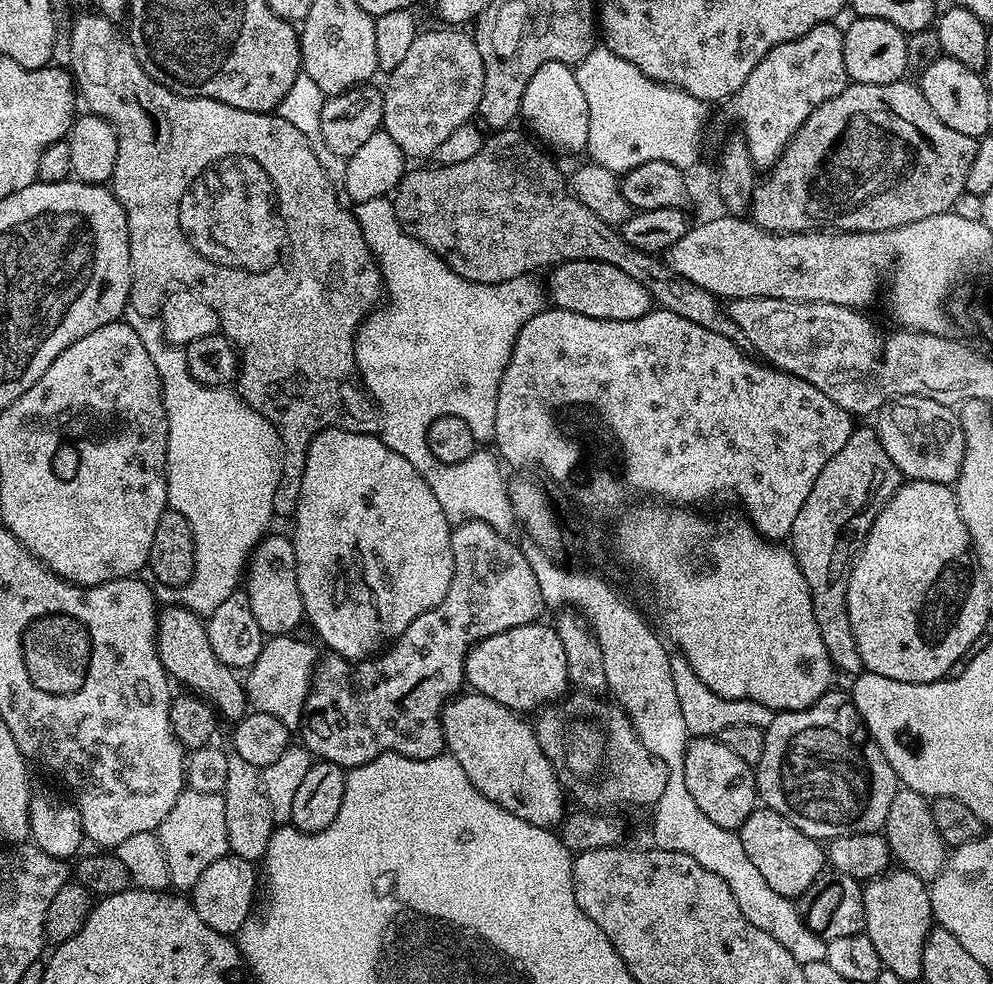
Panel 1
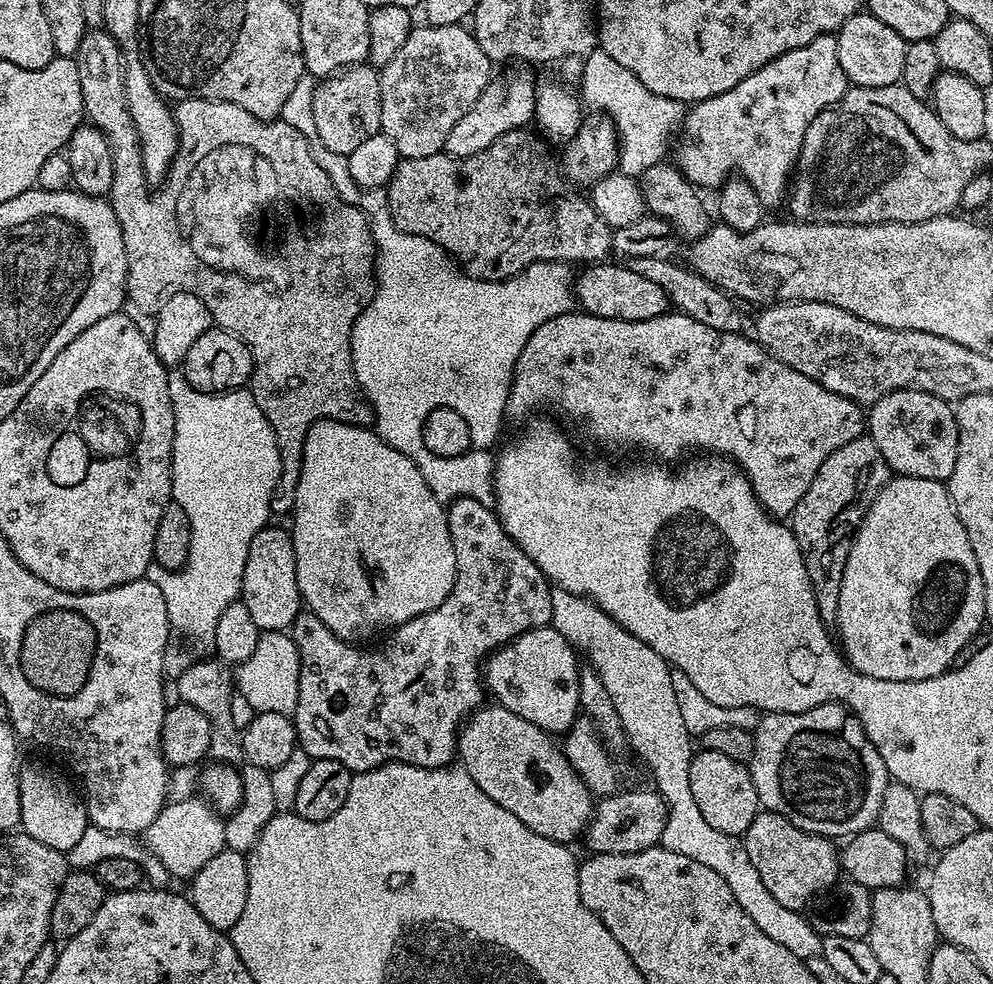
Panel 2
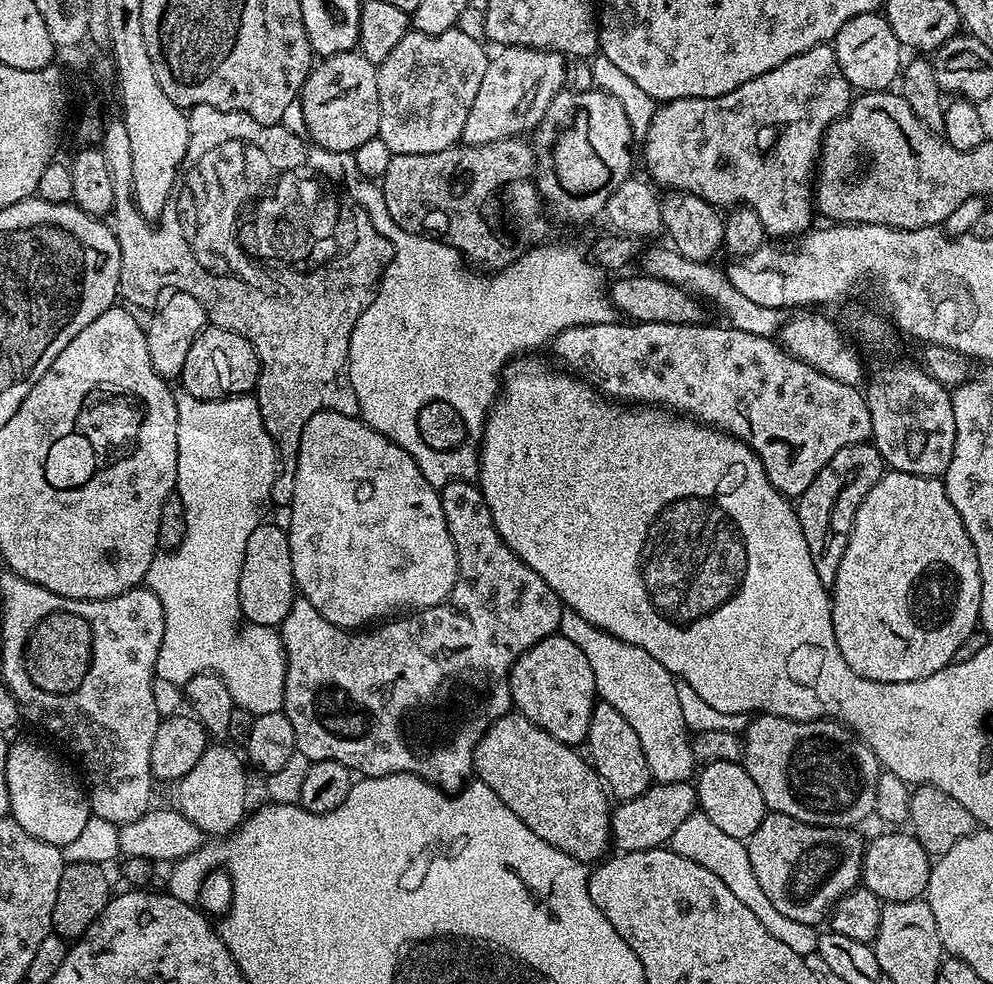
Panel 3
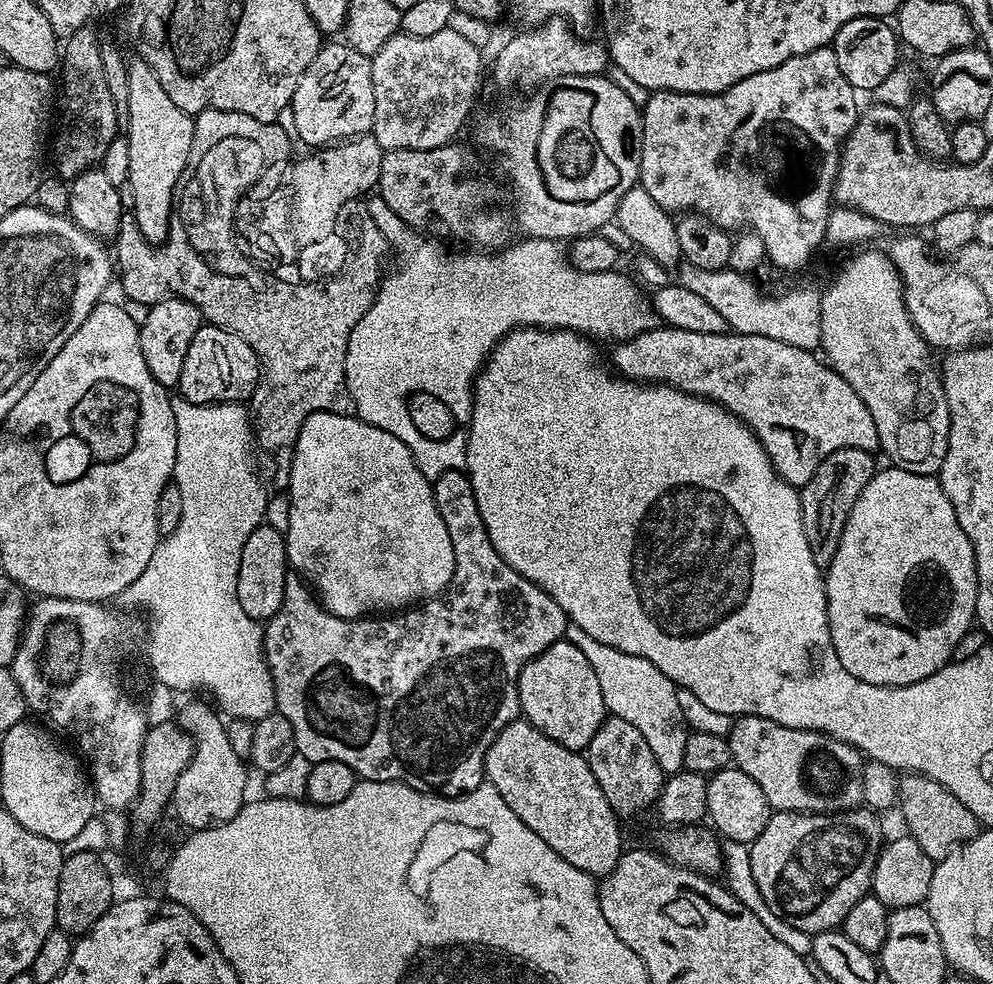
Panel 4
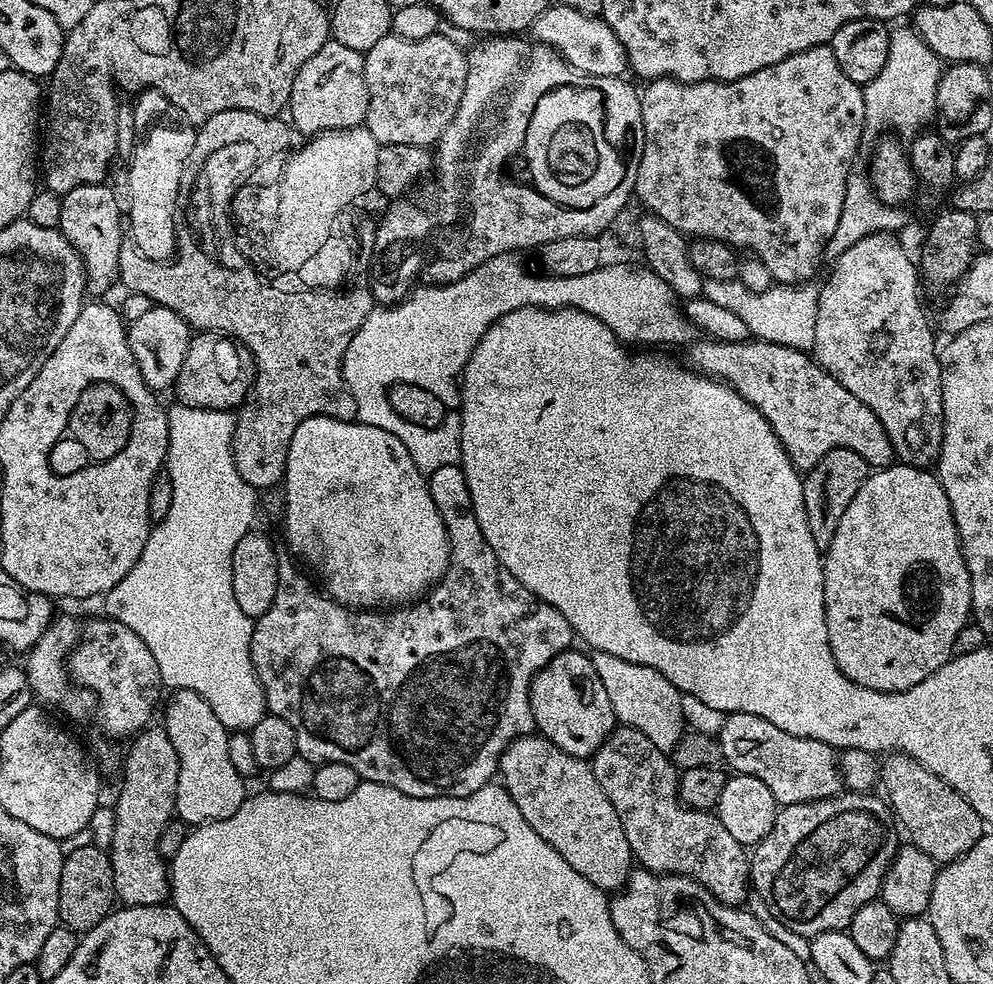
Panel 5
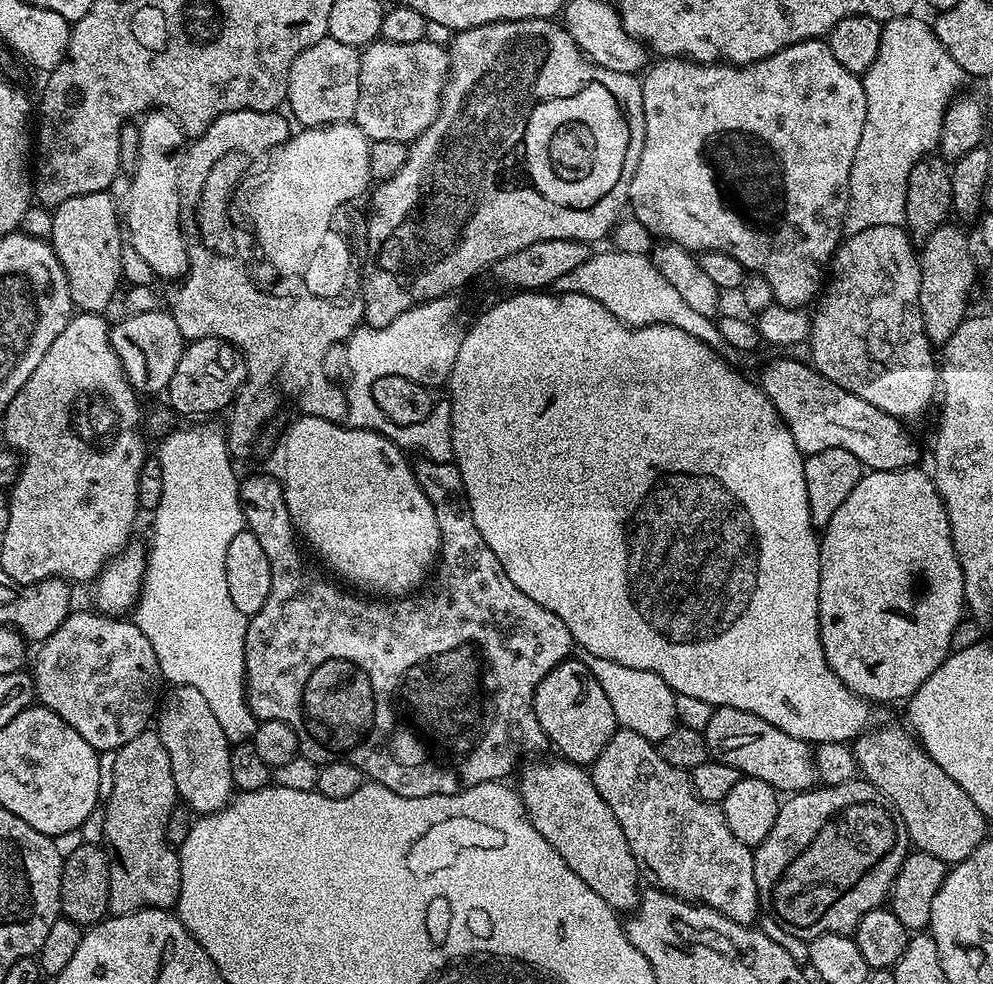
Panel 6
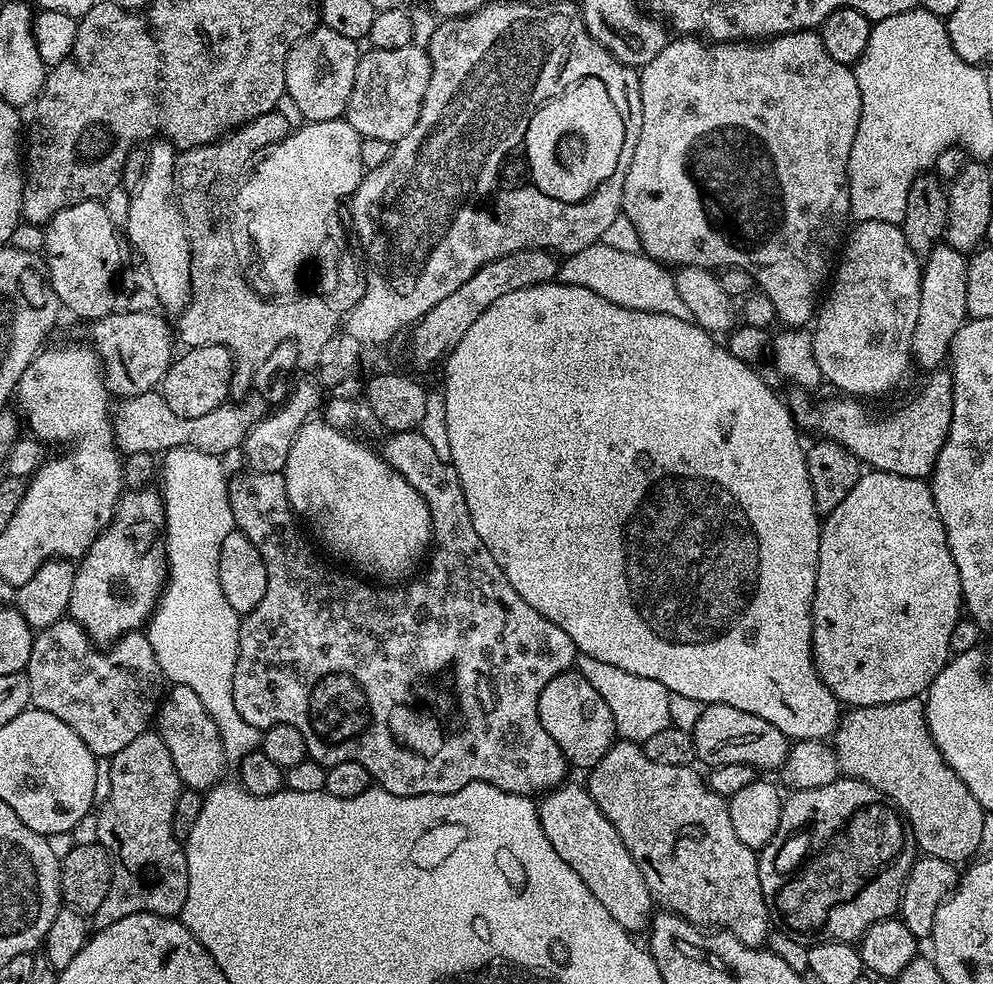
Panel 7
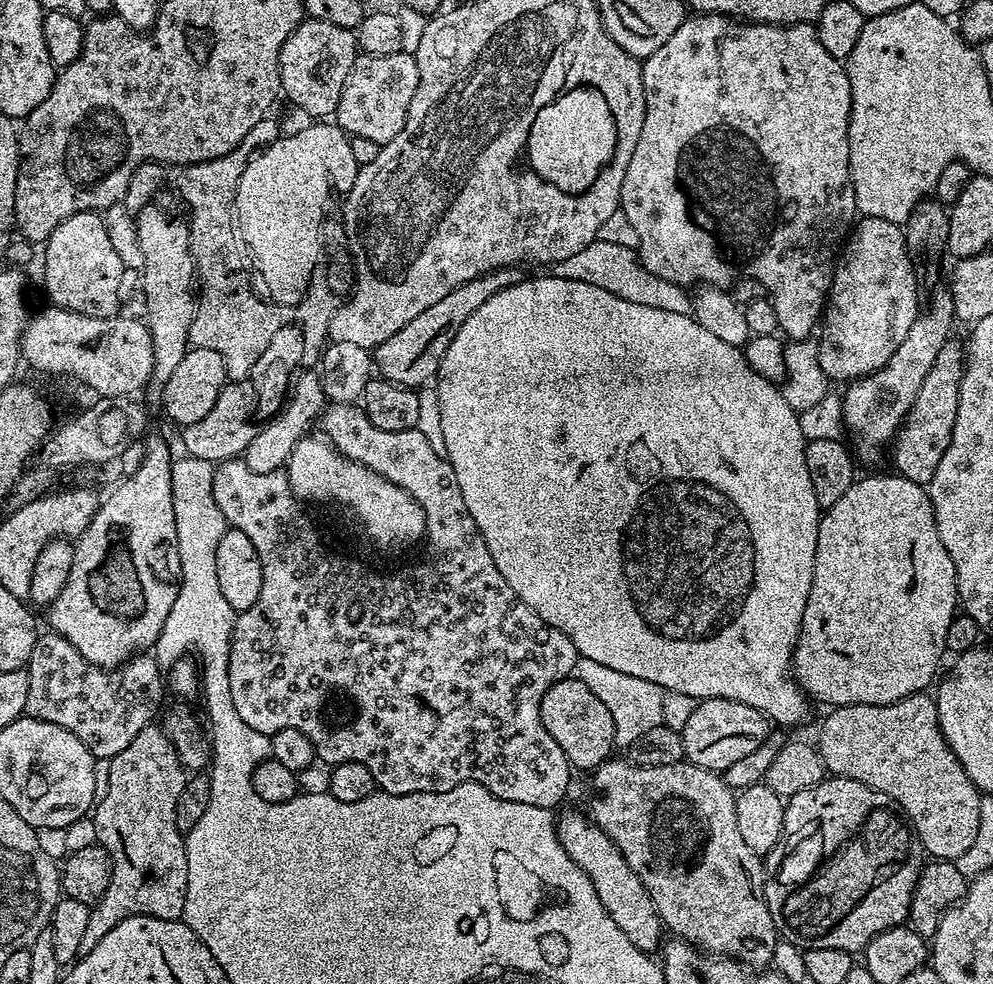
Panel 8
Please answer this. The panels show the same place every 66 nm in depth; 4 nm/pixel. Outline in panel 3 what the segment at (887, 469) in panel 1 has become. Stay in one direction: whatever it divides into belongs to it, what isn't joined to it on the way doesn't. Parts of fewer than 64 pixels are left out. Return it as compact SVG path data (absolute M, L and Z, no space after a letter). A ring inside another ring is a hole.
M871 442L851 444L840 448L822 470L806 486L806 490L795 501L798 522L802 526L802 534L806 534L806 546L810 546L810 558L814 562L814 571L825 586L836 583L838 566L842 566L842 554L846 554L846 546L850 538L850 530L854 518L858 514L858 506L866 494L881 480L886 471L884 459L880 451Z

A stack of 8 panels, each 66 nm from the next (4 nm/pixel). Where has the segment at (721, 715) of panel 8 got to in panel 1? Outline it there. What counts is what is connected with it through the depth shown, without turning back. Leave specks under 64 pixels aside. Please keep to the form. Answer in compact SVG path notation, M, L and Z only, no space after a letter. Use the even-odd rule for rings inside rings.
M829 690L809 708L797 712L777 712L770 726L764 729L762 756L754 766L756 791L763 807L772 808L799 832L817 842L827 842L836 836L853 836L867 832L879 833L890 811L890 802L898 790L898 781L890 762L864 727L856 703L847 691Z

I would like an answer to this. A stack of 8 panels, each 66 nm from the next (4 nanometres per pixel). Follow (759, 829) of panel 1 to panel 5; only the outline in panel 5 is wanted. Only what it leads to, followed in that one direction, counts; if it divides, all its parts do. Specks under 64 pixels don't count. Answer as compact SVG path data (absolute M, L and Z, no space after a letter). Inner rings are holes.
M844 790L839 796L814 802L785 804L777 811L770 834L751 849L750 884L755 895L770 906L770 914L774 914L782 926L809 938L823 932L843 932L866 902L879 897L884 875L898 847L894 813L881 800L876 794Z

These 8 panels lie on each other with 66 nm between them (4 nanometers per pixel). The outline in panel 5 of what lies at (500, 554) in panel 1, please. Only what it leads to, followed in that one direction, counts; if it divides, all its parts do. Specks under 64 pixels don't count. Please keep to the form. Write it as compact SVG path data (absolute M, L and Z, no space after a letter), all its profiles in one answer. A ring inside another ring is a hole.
M459 463L434 470L428 476L428 489L434 498L438 514L442 514L450 546L448 569L431 592L411 606L404 606L399 610L353 610L333 600L319 587L316 589L296 569L295 559L292 561L281 558L278 562L278 590L274 590L274 602L270 602L270 610L266 610L266 614L255 617L252 626L250 658L254 662L258 682L264 691L267 711L278 718L286 718L286 722L294 726L294 738L298 738L297 753L311 760L313 764L319 766L326 762L346 762L346 766L354 766L361 781L378 782L382 786L402 790L402 794L410 794L414 798L469 796L474 794L474 790L489 784L497 775L500 755L512 745L517 736L533 735L532 711L528 701L532 680L555 656L573 647L574 633L570 622L566 622L566 618L562 618L562 614L558 614L554 606L526 590L526 586L522 586L522 582L518 582L518 578L514 578L510 570L501 566L498 554L490 550L490 542L486 542L478 526L478 518L474 518L470 486L466 486L466 474Z

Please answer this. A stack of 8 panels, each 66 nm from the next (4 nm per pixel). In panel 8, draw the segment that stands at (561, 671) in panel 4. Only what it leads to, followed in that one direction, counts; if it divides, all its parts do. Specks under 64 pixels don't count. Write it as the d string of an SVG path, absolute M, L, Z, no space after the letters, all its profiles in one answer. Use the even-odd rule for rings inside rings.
M575 678L554 682L542 698L540 713L542 726L562 746L562 754L566 754L573 769L595 770L613 755L612 748L617 747L614 718L610 718L610 710L586 687L586 682Z

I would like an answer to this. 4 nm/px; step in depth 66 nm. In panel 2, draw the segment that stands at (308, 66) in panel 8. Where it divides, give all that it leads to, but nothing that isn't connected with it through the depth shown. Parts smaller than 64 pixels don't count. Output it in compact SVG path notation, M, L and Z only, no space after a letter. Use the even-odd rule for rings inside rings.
M367 63L354 64L330 76L321 79L315 85L313 94L313 114L310 123L315 139L326 146L326 150L334 150L334 154L351 157L359 153L362 142L366 138L381 135L382 94L380 93L380 73Z

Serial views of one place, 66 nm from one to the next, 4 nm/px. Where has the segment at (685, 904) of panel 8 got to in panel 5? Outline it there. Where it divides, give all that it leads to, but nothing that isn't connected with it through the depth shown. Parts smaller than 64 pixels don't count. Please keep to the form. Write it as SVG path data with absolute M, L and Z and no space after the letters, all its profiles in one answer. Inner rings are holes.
M617 726L612 729L606 742L590 763L594 770L594 778L598 778L598 786L606 798L610 798L610 806L618 810L618 818L622 822L622 830L626 830L626 842L630 842L630 850L635 863L641 868L649 868L657 874L670 876L688 876L696 880L714 898L724 904L743 905L750 895L750 856L745 845L734 842L733 836L726 831L726 826L711 811L688 808L680 800L678 769L672 763L669 753L658 750L642 730Z

